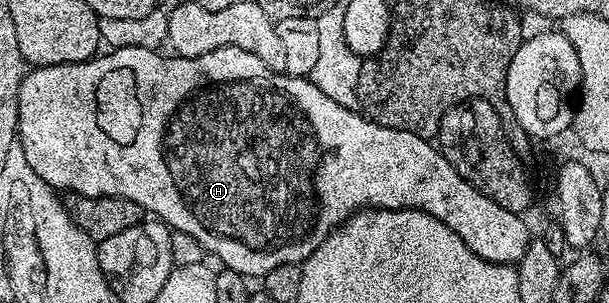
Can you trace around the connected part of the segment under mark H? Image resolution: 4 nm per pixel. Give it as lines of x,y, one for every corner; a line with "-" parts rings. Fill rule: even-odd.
116,48
107,51
107,56
103,54
95,55
92,60
85,60
83,64
61,64
60,66
44,66
43,68
34,68
27,71
22,78
22,85
18,91
18,135
16,137
17,143
22,145
24,150
24,158
28,158
28,166
32,166
32,170
36,170
36,174
40,174
40,178
44,178
44,182
50,185
55,190
61,190
63,193
73,194
75,196
119,196
120,198
132,198
132,202
140,202
143,213
149,214
151,217
157,218
166,225
167,228
176,231
183,231
189,237
194,238
196,242
202,247
203,253
215,256
219,260
219,265
228,267
234,272
239,272
244,277
258,278
265,277
266,273
276,270
276,266
281,264
296,264
301,265
302,261
306,260
311,254
318,249
320,242
324,242
329,238
330,233
338,228
348,217
353,216
355,212
363,208
415,208
421,212
427,212
435,216
440,222
444,222
444,226
448,226
456,234
460,234
460,238
468,246
468,250
472,250
476,254
480,254
480,258
484,258
488,262
496,262
497,264
509,264
511,266
517,265
518,259
526,252
532,239
532,232
526,229
526,224
522,221
523,217
516,212
509,212
504,210
504,206
500,206
496,202
492,202
492,198
488,198
484,194
480,194
468,181
466,181
461,174
452,166
452,162
448,162
448,158
444,158
437,147
427,137
417,136
408,130
396,130
388,126
380,126
375,120
367,118
361,111
354,108
345,108
340,106
340,102
332,102
332,98
328,98
328,94
324,94
324,90
317,88
313,82
304,76
288,76
285,72
273,72
268,66
264,66
264,62
260,62
260,58
256,58
256,54
252,54
248,50
240,50
239,48
217,48
211,52
200,54
196,58
188,58
187,56
180,56
177,54
169,54
170,56
161,56
162,52
153,48

